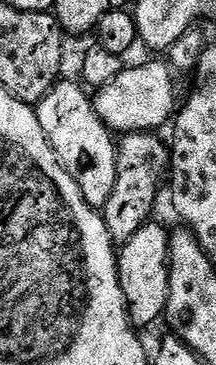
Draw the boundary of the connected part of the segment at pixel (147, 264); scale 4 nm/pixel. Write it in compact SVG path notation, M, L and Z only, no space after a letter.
M148 223L132 235L117 250L118 278L124 291L130 322L135 327L162 321L168 303L168 275L170 274L170 233L162 225Z

